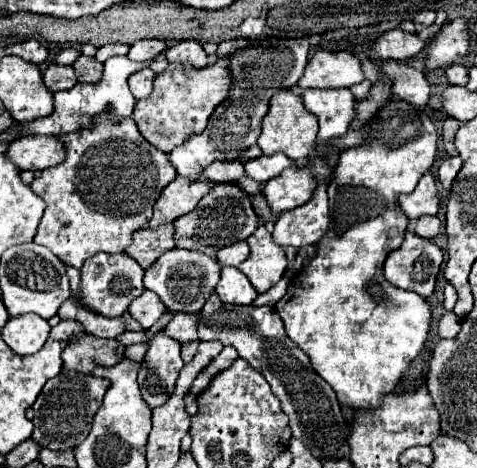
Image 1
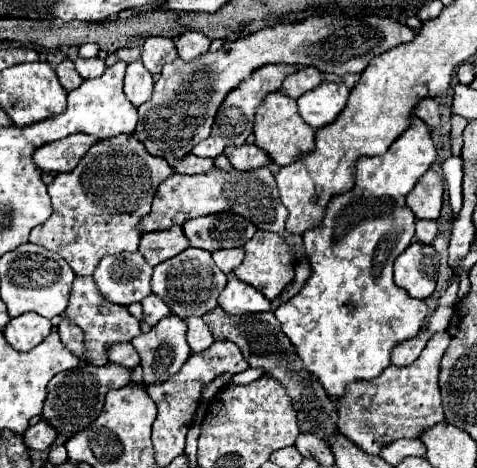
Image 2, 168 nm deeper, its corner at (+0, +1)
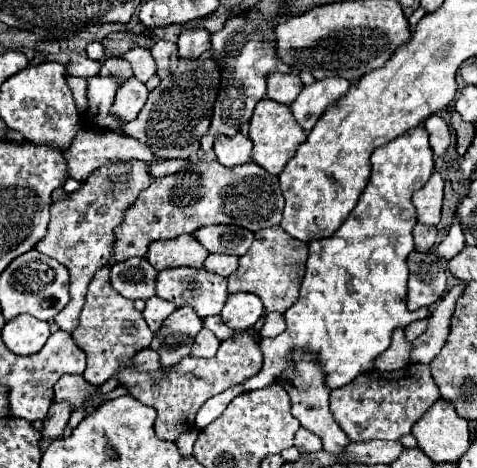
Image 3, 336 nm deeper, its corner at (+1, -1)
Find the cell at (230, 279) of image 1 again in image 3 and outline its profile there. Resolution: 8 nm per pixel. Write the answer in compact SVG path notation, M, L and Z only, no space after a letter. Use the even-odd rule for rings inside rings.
M237 292L237 294L229 294L221 310L221 318L227 326L235 330L247 330L263 316L263 312L265 308L257 294Z

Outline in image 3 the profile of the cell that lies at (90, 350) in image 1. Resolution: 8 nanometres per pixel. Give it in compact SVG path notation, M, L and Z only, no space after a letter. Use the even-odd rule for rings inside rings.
M127 160L105 164L97 168L79 190L71 192L67 200L57 200L51 204L51 220L45 238L35 244L35 250L47 254L67 266L71 274L69 294L71 302L55 316L55 324L63 332L73 332L77 328L77 316L83 308L83 298L87 284L93 274L109 264L115 250L115 228L123 222L127 208L137 200L137 196L151 184L149 164L143 160Z

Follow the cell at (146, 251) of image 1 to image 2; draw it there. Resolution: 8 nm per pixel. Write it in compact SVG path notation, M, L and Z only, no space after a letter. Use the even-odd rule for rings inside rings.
M172 226L162 232L142 234L138 250L148 260L150 266L158 266L160 262L170 260L172 256L178 256L186 248L190 248L190 242L184 236L182 226Z

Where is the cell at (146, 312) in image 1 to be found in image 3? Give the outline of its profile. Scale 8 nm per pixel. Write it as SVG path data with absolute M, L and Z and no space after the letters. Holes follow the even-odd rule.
M151 296L151 298L147 298L145 310L143 310L143 318L145 318L147 326L149 326L153 332L157 332L159 326L163 324L163 320L165 320L175 308L177 308L177 306L175 306L173 302L167 302L167 300L159 298L159 296Z

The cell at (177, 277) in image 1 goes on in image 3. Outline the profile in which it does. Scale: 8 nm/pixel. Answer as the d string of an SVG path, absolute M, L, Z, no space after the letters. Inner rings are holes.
M167 268L157 274L157 296L163 300L173 302L177 308L191 306L199 318L207 318L211 314L219 314L223 308L223 302L227 300L227 280L215 272L209 272L207 268Z

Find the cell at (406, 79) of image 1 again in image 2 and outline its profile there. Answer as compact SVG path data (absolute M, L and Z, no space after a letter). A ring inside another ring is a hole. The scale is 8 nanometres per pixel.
M420 100L414 114L420 120L424 120L430 126L430 130L440 126L440 110L438 110L438 104L434 100Z

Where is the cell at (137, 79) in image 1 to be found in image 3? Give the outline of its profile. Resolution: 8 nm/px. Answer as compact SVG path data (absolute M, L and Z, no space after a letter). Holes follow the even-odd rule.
M135 76L129 78L119 90L117 90L117 96L115 96L115 104L113 104L113 114L117 118L123 118L123 122L131 122L137 118L137 114L141 112L141 108L145 106L147 102L147 86L137 80Z

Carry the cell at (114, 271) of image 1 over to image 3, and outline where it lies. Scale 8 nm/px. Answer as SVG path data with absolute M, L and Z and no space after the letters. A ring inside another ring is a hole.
M127 258L111 266L111 286L117 294L129 300L147 300L155 294L157 270L147 258Z

